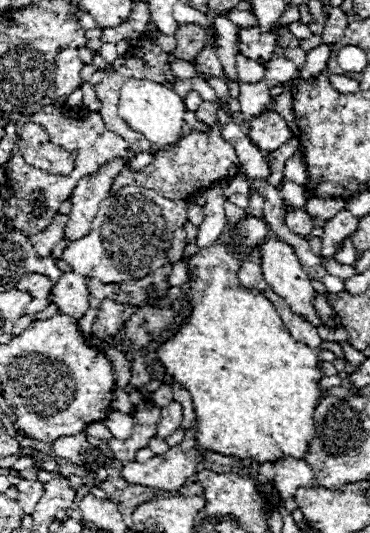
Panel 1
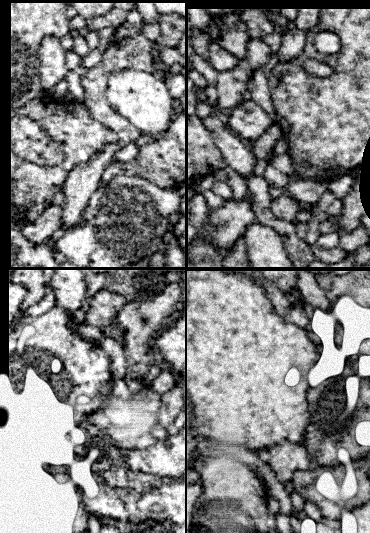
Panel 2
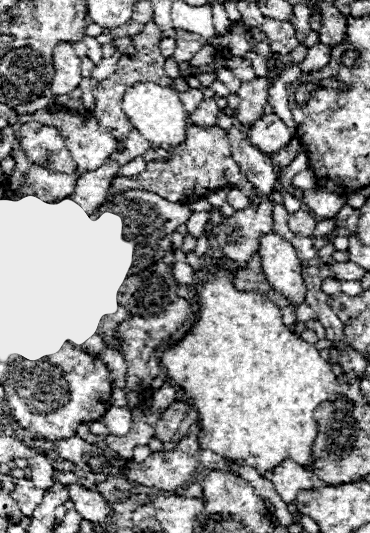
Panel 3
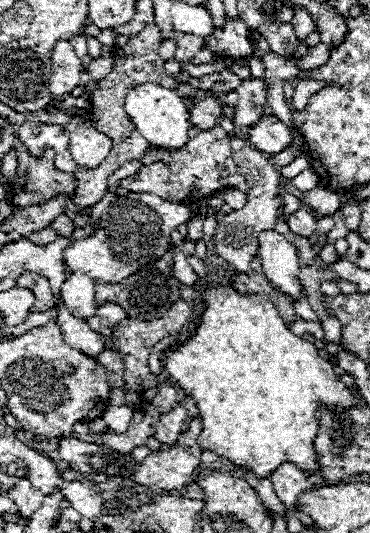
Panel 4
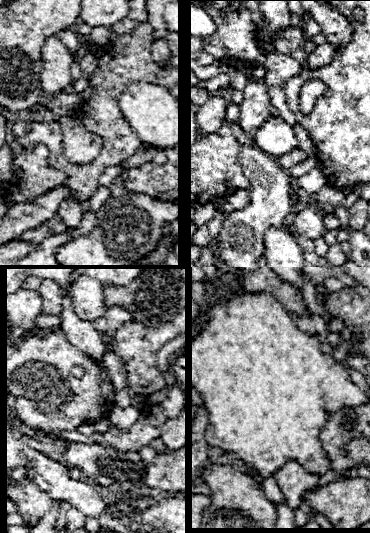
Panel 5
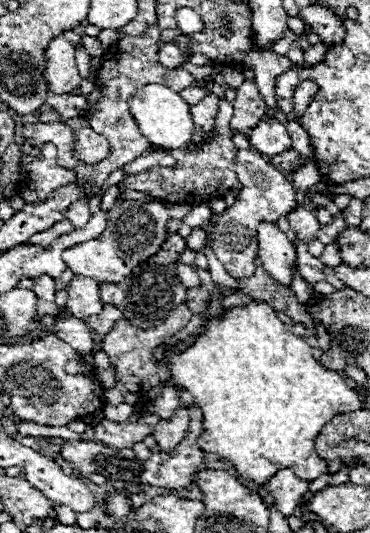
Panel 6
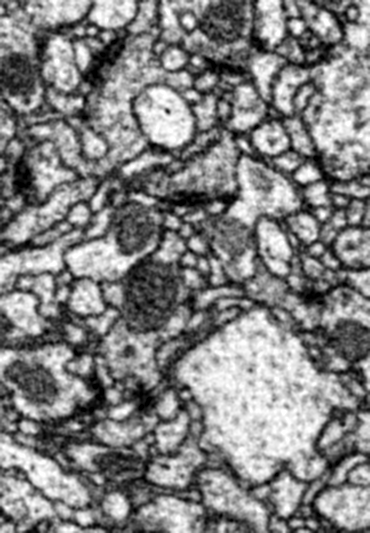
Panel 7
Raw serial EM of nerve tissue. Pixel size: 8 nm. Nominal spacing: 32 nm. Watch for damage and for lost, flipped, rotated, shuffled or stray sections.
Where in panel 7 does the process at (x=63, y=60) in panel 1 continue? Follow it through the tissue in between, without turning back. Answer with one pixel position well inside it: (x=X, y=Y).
(x=60, y=70)

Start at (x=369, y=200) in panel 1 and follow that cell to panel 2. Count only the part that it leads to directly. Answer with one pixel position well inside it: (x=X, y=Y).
(x=341, y=187)

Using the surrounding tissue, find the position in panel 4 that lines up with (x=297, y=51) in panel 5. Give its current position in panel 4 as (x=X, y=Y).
(x=291, y=50)

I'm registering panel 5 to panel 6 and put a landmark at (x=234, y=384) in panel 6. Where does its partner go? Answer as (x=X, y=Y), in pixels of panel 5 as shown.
(x=240, y=379)

